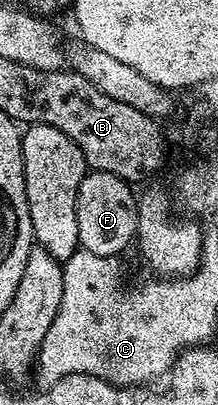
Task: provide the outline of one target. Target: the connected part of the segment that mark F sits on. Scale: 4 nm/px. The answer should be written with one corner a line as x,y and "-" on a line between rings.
90,171
78,190
78,246
97,255
121,256
126,246
135,242
138,233
138,201
135,188
116,173

